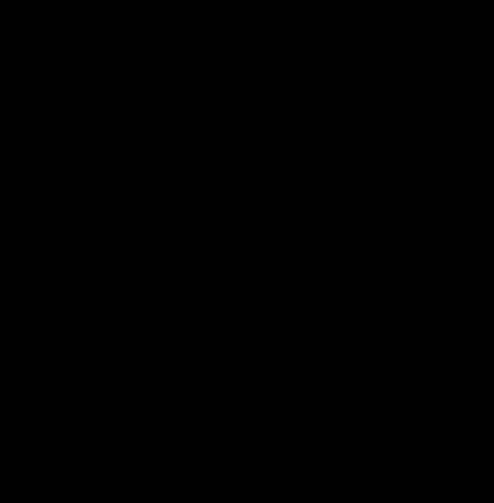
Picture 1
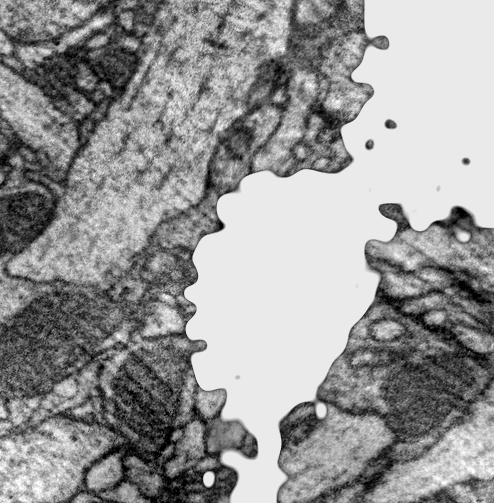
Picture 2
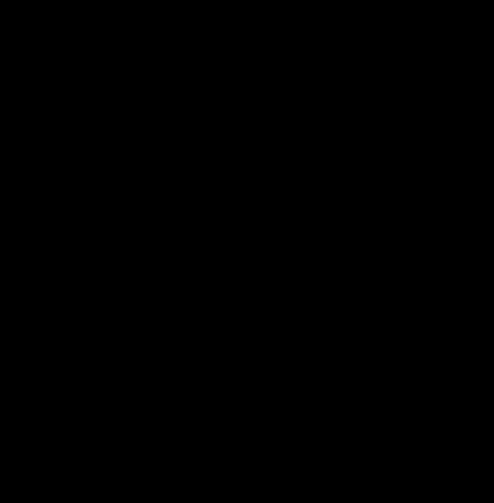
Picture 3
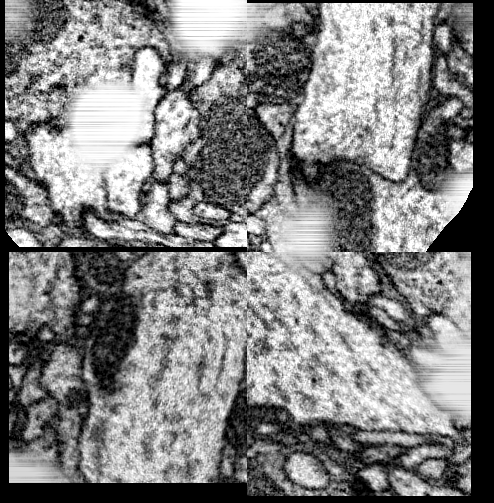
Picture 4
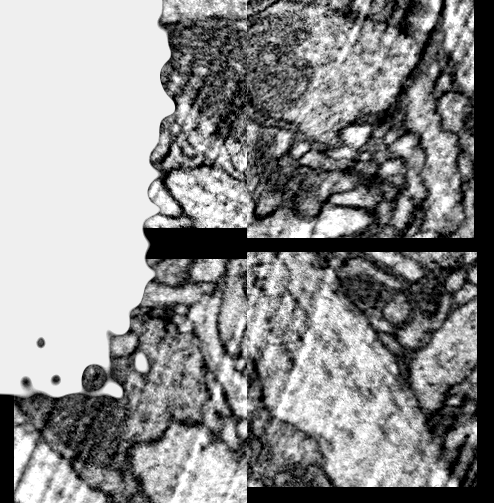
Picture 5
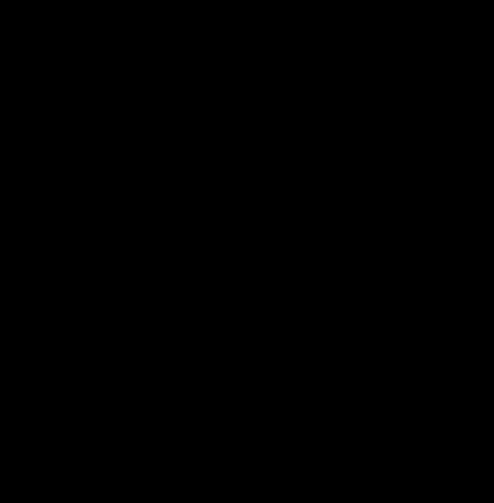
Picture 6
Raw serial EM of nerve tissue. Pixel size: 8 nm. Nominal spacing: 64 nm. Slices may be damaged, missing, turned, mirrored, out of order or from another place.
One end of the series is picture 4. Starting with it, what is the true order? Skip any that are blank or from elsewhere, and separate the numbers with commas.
4, 5, 2

